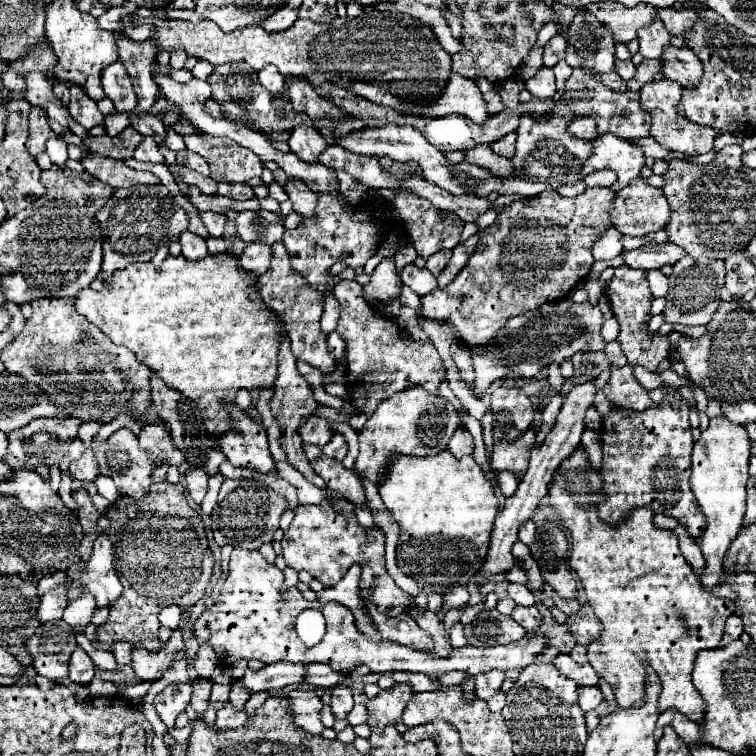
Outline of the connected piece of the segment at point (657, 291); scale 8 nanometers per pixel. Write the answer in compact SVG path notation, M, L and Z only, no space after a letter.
M657 269L647 271L647 277L649 277L649 289L651 289L653 297L665 297L667 289L669 289L667 277L661 271L657 271Z

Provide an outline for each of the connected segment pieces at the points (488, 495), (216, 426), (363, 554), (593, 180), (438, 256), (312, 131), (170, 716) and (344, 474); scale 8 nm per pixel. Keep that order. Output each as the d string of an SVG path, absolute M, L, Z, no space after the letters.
M449 451L427 457L393 455L389 457L387 475L377 483L377 489L385 507L393 513L395 521L401 527L397 543L397 565L405 575L417 581L419 595L415 597L415 601L427 605L427 593L431 591L445 593L453 587L469 585L487 557L489 535L497 517L497 497L475 459L471 455L455 459Z
M227 253L209 255L205 261L187 261L183 255L169 255L161 269L153 263L133 263L103 281L101 291L93 291L91 287L81 289L75 297L75 309L111 337L113 343L125 345L141 363L159 373L169 389L197 403L203 419L211 421L211 433L221 435L229 427L223 403L233 403L239 389L263 389L277 379L281 325L275 321L275 313L257 297L255 283L257 279L239 263L233 263L233 257Z
M329 499L319 505L299 505L295 509L295 519L285 531L283 557L289 567L309 571L315 579L323 583L325 589L337 585L353 563L361 565L359 597L363 605L375 605L377 611L387 617L397 617L411 605L411 595L401 591L385 569L385 533L375 529L365 529L359 525L357 517L343 517Z
M607 169L601 173L591 173L589 177L585 177L587 187L611 187L617 181L615 173L609 173Z
M445 249L433 253L433 255L427 259L427 269L429 269L435 277L439 277L439 273L441 273L443 267L447 265L449 257L451 257L451 251L445 251Z
M299 125L289 137L291 153L295 153L305 163L317 163L319 155L327 149L327 141L317 133L315 127Z
M191 683L169 685L155 697L155 711L167 729L175 727L175 719L189 705L189 697L191 697Z
M303 443L303 451L305 451L311 467L323 477L323 481L329 489L343 493L345 499L351 501L353 505L365 505L367 503L365 495L363 495L361 481L357 481L357 475L353 471L345 469L341 465L341 461L325 457L317 445Z

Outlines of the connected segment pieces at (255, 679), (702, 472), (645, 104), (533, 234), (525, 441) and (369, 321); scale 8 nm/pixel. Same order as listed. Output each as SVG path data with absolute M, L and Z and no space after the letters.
M273 663L259 671L247 671L243 679L239 679L251 693L267 691L267 689L283 689L287 685L299 685L307 677L305 663Z
M723 417L709 419L709 427L701 433L699 441L693 447L691 453L691 489L695 493L695 499L707 519L707 527L701 535L701 553L707 561L705 573L701 575L703 589L713 591L721 579L723 579L723 557L733 541L737 537L743 517L745 517L745 483L749 479L749 453L751 441L745 433L743 425L737 425Z
M649 81L647 85L641 87L641 109L651 115L651 131L649 137L653 137L657 143L661 143L665 149L673 153L683 153L683 155L701 155L709 153L713 147L713 139L717 133L713 129L705 129L701 125L691 123L687 117L677 115L677 103L681 101L681 85L675 81Z
M585 189L573 199L561 197L557 191L545 191L537 197L509 203L507 209L497 215L495 225L479 233L479 243L463 271L445 289L435 289L433 293L421 297L419 315L433 321L449 321L455 327L459 339L473 347L489 343L493 335L505 327L509 317L525 315L545 301L567 297L569 291L585 281L591 271L591 247L605 233L605 229L611 227L609 209L613 197L615 193L611 189Z
M533 429L523 433L515 441L495 441L489 465L493 471L503 471L509 469L517 477L523 477L527 463L529 463L529 451L535 445L536 435Z
M339 281L335 285L335 299L339 301L341 305L341 319L339 319L339 325L337 325L337 333L343 335L345 343L347 343L347 371L345 371L345 377L347 377L347 385L349 385L349 395L351 395L351 403L353 407L359 411L359 413L365 413L367 417L373 415L373 411L377 409L377 405L391 397L393 393L397 391L403 391L407 387L413 387L413 385L421 385L425 387L429 393L437 393L439 389L439 383L441 383L441 377L445 375L445 367L443 367L443 361L437 353L437 349L433 347L431 341L413 341L409 339L393 319L387 319L387 317L381 317L377 315L371 305L363 299L361 295L363 287L357 283L357 281Z

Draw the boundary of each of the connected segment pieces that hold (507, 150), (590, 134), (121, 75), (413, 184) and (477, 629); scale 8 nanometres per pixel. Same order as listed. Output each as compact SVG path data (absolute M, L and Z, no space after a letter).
M509 133L509 137L503 137L501 141L495 141L491 143L491 149L501 155L501 157L507 157L511 159L515 155L515 141L517 141L517 135L515 133Z
M574 113L575 117L569 121L569 133L577 139L585 139L585 141L591 141L597 137L597 125L595 125L595 119L593 117L583 117L578 113Z
M121 61L107 65L101 73L101 81L103 81L105 95L113 101L117 113L131 113L135 109L137 97Z
M419 175L407 177L405 179L405 185L409 185L409 189L413 189L413 193L417 193L419 197L429 199L437 209L453 211L455 215L459 215L467 223L475 221L485 211L493 209L493 203L489 199L475 197L475 195L469 195L469 193L467 195L451 195L451 193L443 191L441 187L425 181Z
M483 609L473 623L465 625L463 633L467 637L467 645L473 647L505 645L525 637L525 629L521 629L521 625L517 625L509 615L501 615L497 609Z

